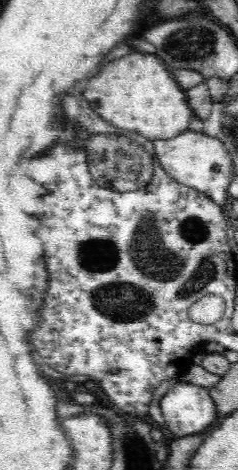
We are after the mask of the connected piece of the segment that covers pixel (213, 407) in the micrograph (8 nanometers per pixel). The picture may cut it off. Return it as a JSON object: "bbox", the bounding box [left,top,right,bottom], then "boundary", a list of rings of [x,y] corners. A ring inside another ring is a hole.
{"bbox":[160,381,217,438],"boundary":[[[178,381],[160,402],[169,431],[183,438],[207,431],[217,421],[217,404],[207,388]]]}

